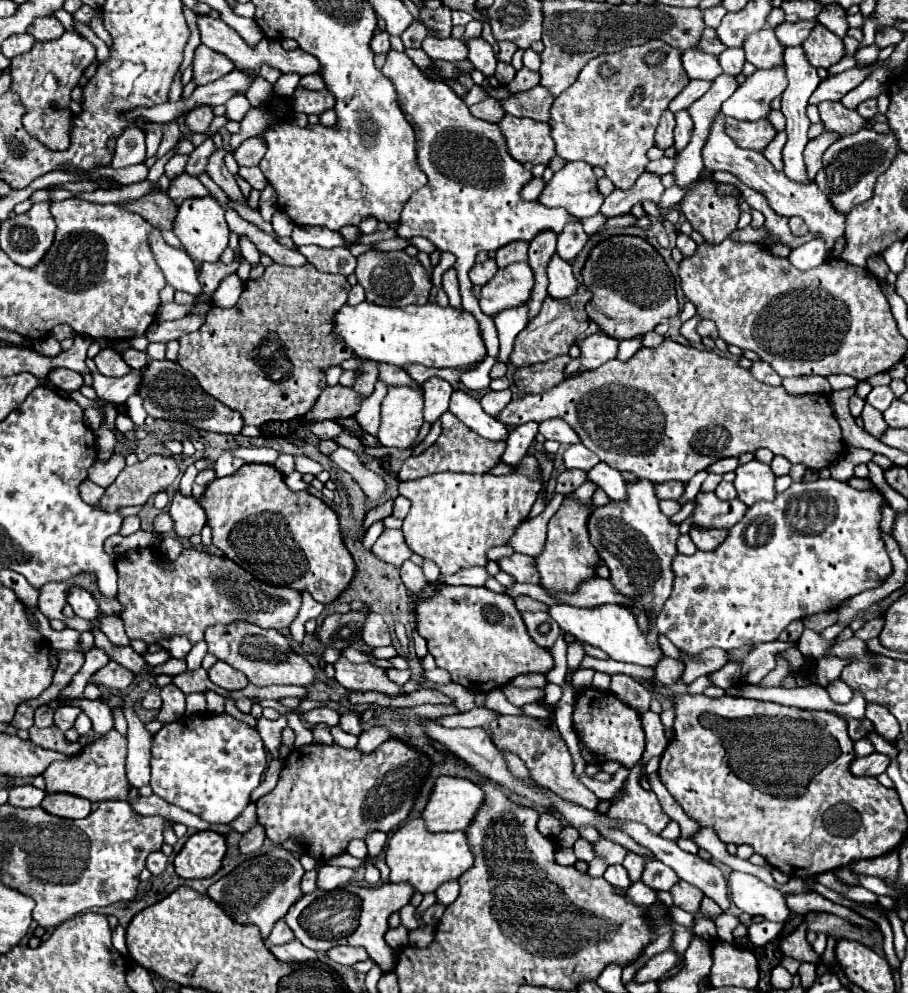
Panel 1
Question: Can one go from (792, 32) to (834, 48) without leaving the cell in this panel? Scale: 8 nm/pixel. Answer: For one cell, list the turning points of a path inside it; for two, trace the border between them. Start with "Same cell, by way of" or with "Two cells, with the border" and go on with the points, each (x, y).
Two cells, with the border (801, 46), (801, 44), (808, 38), (810, 31), (819, 22)

